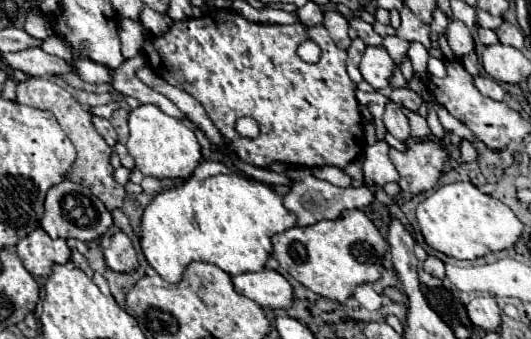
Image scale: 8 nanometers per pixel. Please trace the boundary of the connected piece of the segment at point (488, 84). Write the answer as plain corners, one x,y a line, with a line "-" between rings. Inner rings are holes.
475,76
475,86
479,88
481,94
493,98
493,100
503,100
505,98
505,90
493,80
493,78
487,78
487,76

